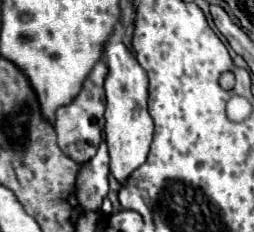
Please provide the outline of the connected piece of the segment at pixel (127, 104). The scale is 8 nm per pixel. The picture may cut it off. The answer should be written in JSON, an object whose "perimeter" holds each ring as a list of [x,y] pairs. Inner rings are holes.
{"perimeter":[[[108,41],[104,45],[108,75],[106,75],[106,143],[110,151],[110,173],[124,183],[128,175],[138,169],[150,151],[152,143],[152,117],[148,115],[148,77],[136,57],[122,41]]]}

